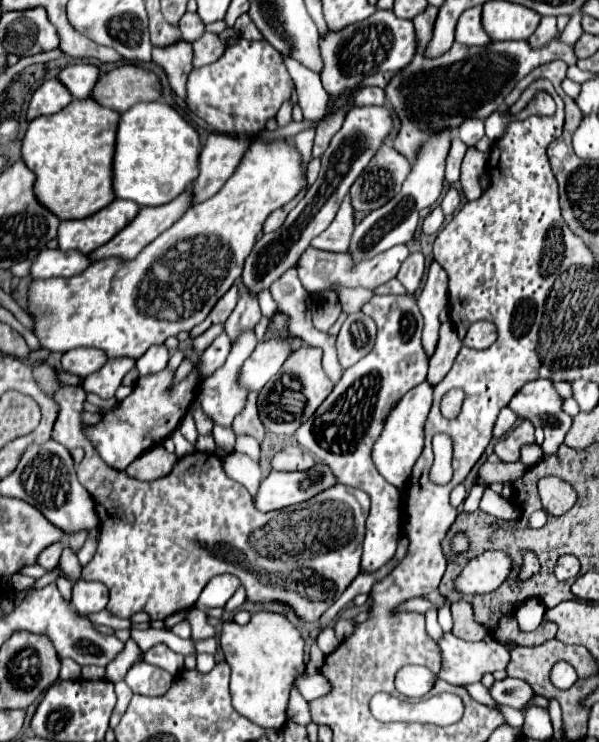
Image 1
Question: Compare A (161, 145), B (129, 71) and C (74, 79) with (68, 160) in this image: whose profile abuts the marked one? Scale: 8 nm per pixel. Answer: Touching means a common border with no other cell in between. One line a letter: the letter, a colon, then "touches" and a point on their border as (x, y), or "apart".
A: touches (112, 157)
B: touches (104, 106)
C: touches (81, 98)

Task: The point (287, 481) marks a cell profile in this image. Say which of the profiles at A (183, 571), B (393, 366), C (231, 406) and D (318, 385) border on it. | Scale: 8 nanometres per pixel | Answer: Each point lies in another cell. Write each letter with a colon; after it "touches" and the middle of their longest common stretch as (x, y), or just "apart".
A: touches (291, 504)
B: touches (329, 469)
C: apart
D: apart

